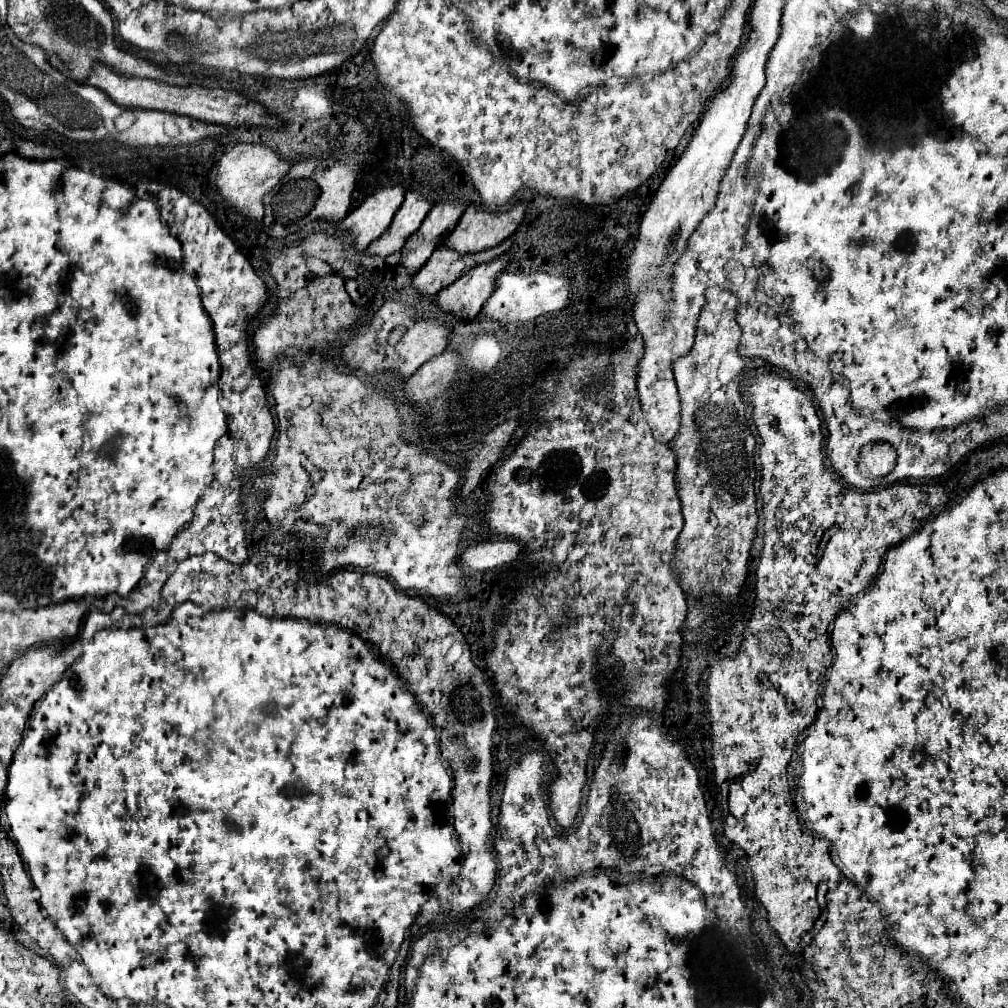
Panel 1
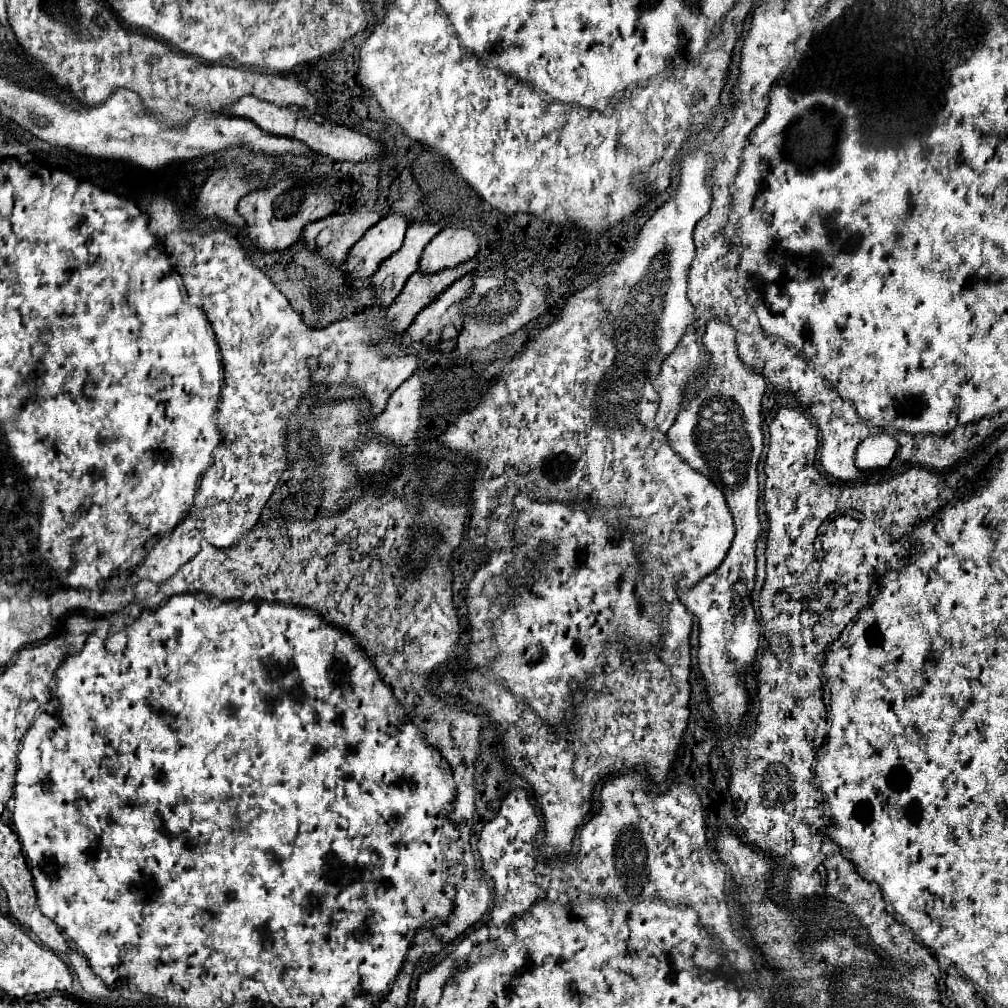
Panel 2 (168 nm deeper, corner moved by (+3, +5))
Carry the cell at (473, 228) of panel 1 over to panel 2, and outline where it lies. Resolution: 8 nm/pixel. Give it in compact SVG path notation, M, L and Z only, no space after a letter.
M445 227L433 241L425 247L419 271L435 273L435 269L445 269L469 261L479 251L477 233L471 227Z

